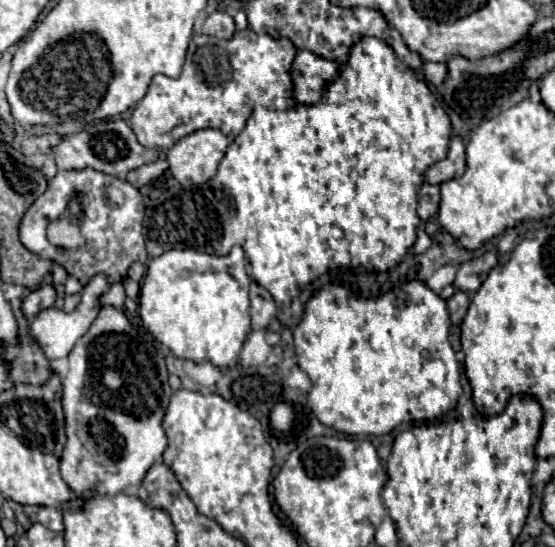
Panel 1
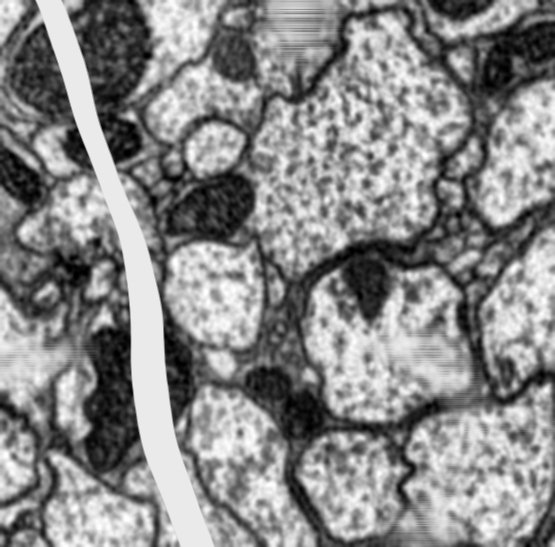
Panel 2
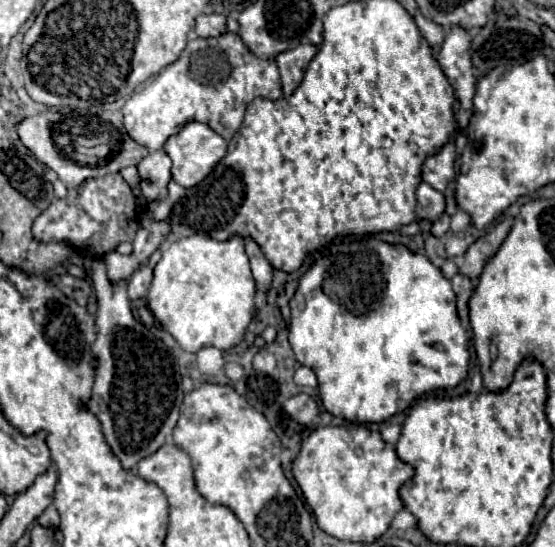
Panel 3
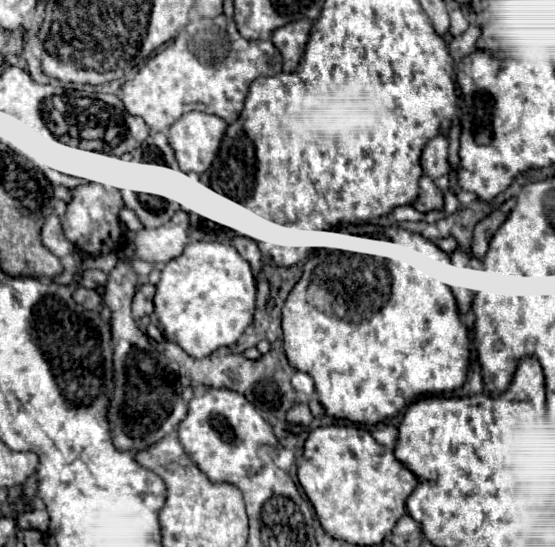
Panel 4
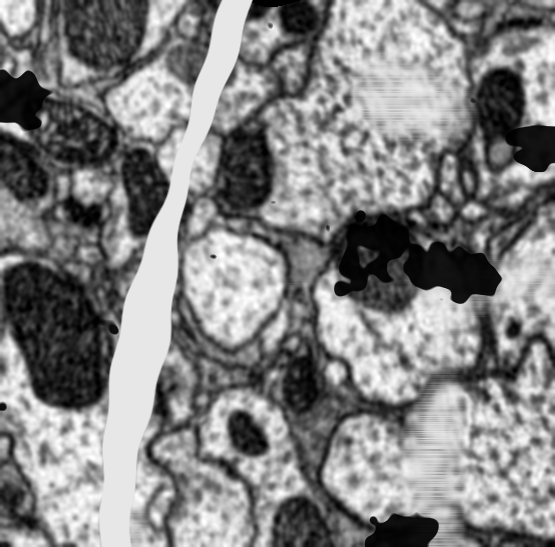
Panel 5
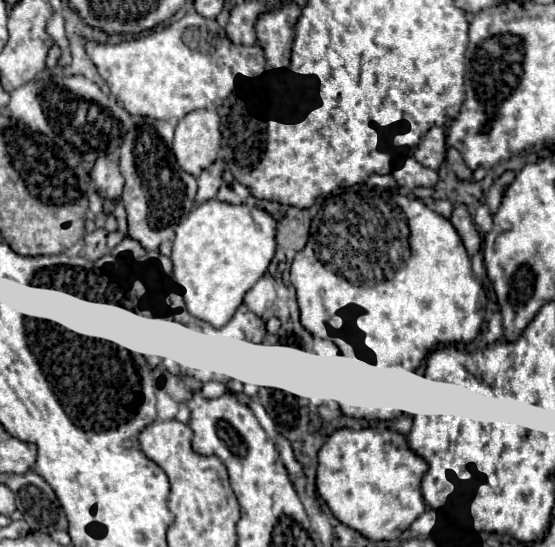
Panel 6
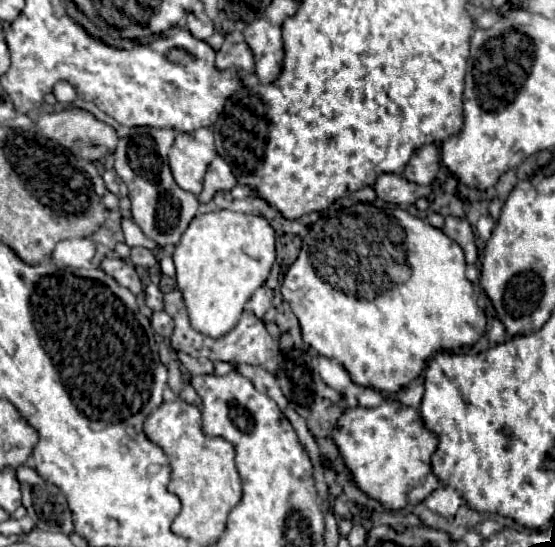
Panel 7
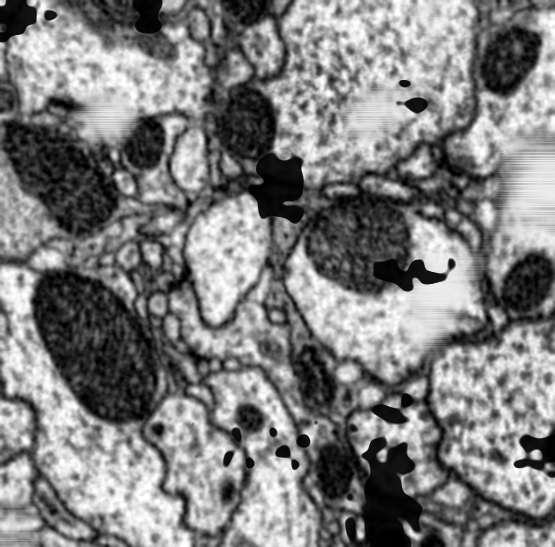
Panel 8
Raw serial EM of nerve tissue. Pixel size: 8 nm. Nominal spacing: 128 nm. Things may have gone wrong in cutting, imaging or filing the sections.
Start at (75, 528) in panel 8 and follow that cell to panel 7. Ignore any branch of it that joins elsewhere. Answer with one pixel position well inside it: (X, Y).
(47, 505)

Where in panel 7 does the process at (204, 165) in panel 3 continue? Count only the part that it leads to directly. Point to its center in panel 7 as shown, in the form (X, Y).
(191, 153)

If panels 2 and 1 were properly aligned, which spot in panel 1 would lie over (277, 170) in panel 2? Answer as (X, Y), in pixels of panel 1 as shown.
(261, 175)

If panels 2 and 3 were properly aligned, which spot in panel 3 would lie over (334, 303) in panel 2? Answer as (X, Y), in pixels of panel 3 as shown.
(326, 306)

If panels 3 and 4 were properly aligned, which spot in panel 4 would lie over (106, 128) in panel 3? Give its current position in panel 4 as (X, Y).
(110, 112)

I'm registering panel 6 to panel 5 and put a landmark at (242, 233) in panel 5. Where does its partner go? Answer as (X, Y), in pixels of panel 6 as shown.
(233, 212)

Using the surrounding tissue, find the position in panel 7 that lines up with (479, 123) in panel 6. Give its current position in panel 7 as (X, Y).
(475, 141)

